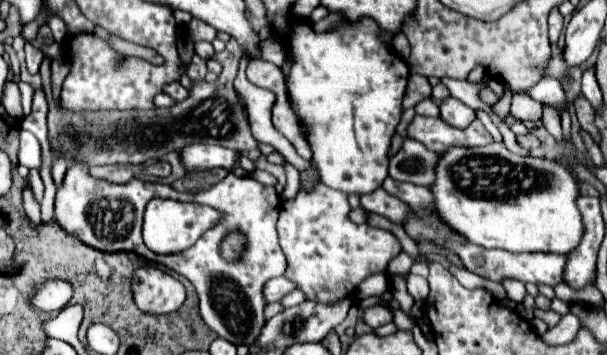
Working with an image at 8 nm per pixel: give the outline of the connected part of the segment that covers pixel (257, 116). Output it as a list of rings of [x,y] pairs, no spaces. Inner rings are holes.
[[[243,56],[241,64],[239,64],[239,74],[237,74],[237,80],[235,80],[235,90],[243,96],[243,100],[247,104],[253,138],[277,148],[281,154],[285,154],[285,158],[289,158],[289,164],[293,164],[297,170],[309,168],[309,162],[301,160],[301,156],[293,148],[293,144],[289,144],[289,140],[285,140],[285,136],[279,134],[275,130],[275,126],[271,124],[271,108],[273,108],[273,102],[275,102],[275,94],[269,92],[269,90],[261,90],[261,88],[253,86],[245,78],[247,62],[249,60]]]

